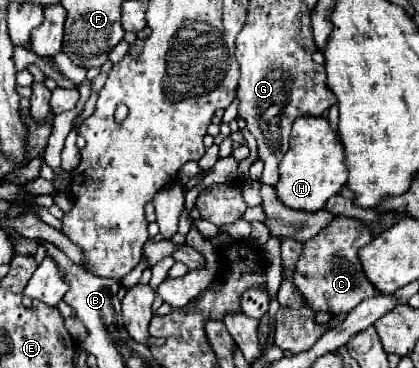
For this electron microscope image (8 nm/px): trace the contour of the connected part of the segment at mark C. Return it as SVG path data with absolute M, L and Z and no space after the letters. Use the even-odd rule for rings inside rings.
M338 215L316 237L304 243L294 271L294 285L316 311L330 311L334 315L348 313L360 301L378 295L378 291L366 279L358 261L358 249L364 247L368 241L372 241L372 231L368 231L362 221Z

